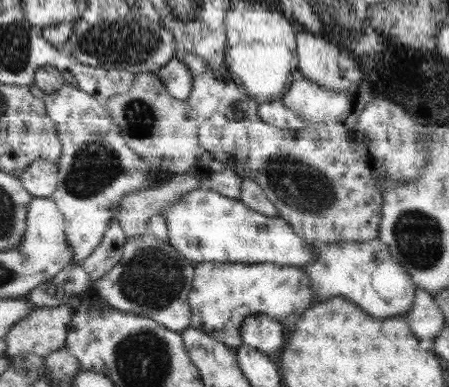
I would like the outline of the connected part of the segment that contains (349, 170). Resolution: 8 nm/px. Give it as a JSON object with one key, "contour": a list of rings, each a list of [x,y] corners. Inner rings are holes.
{"contour":[[[178,48],[176,57],[190,69],[194,88],[187,102],[192,106],[192,114],[198,121],[198,143],[202,150],[210,153],[213,159],[231,166],[243,179],[255,180],[264,191],[266,198],[272,201],[280,217],[286,220],[293,231],[306,242],[322,240],[328,242],[358,241],[379,238],[379,224],[382,220],[383,192],[374,180],[369,165],[356,158],[355,145],[344,140],[336,146],[328,140],[306,140],[290,134],[290,129],[282,129],[266,124],[258,117],[258,103],[244,91],[238,82],[225,77],[216,77],[205,60],[198,55]]]}

